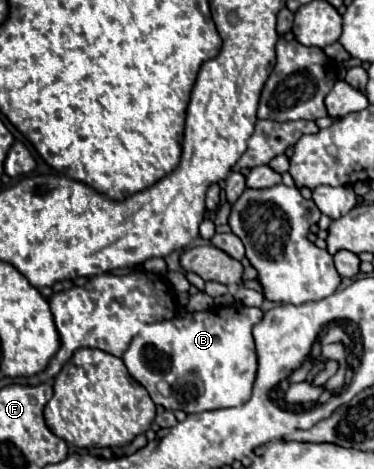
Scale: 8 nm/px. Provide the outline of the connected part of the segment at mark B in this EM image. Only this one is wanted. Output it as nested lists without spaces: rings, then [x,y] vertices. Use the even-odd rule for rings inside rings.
[[[234,303],[224,307],[214,307],[202,313],[186,313],[184,317],[174,317],[170,321],[158,321],[146,325],[130,343],[124,353],[124,365],[130,375],[146,387],[152,401],[164,409],[182,409],[184,413],[200,413],[208,409],[240,407],[250,399],[252,383],[256,379],[256,349],[252,339],[252,327],[264,317],[262,309],[246,307]],[[156,351],[170,363],[170,375],[178,377],[182,389],[172,389],[170,397],[158,391],[158,383],[164,381],[160,373],[160,359]]]

